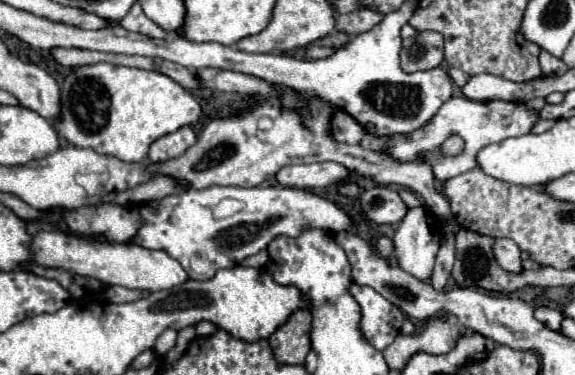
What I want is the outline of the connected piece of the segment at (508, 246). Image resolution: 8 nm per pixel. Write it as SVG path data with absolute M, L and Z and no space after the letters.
M495 238L493 244L493 254L497 264L507 270L507 272L521 272L521 258L519 258L519 248L511 238Z

